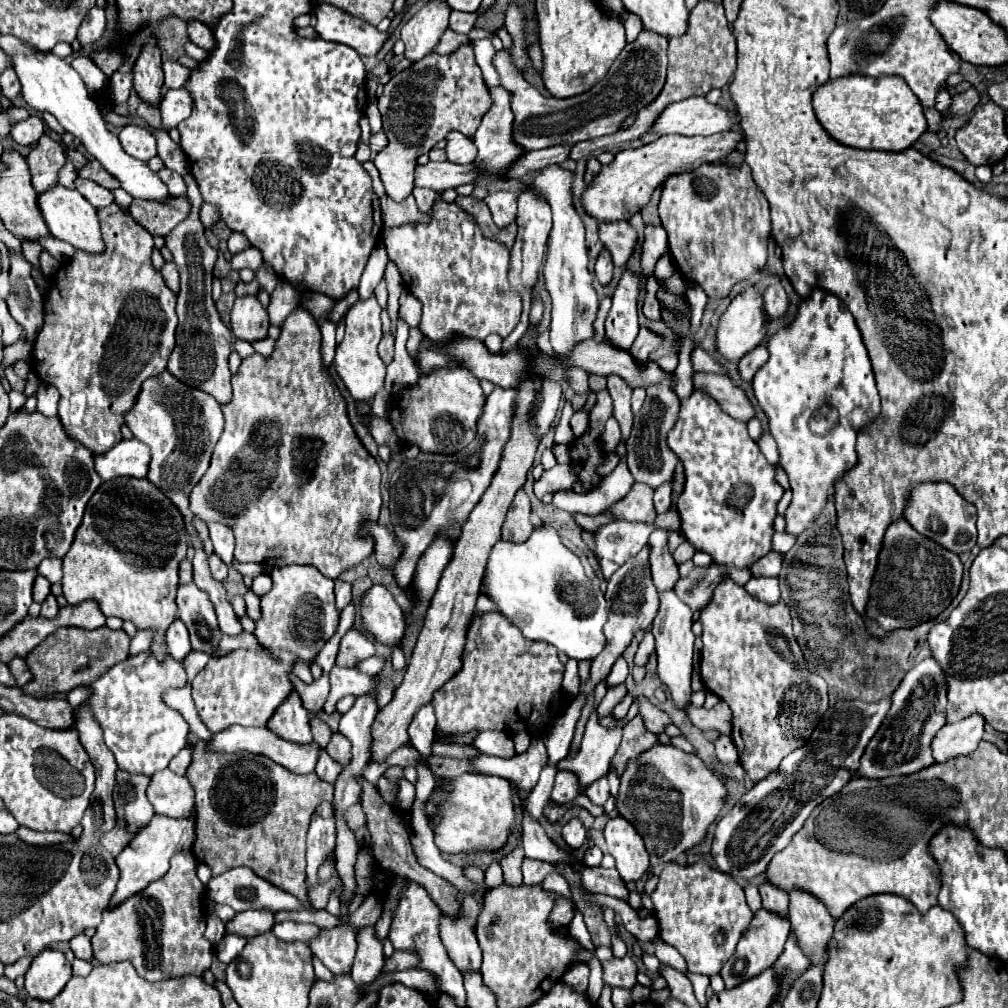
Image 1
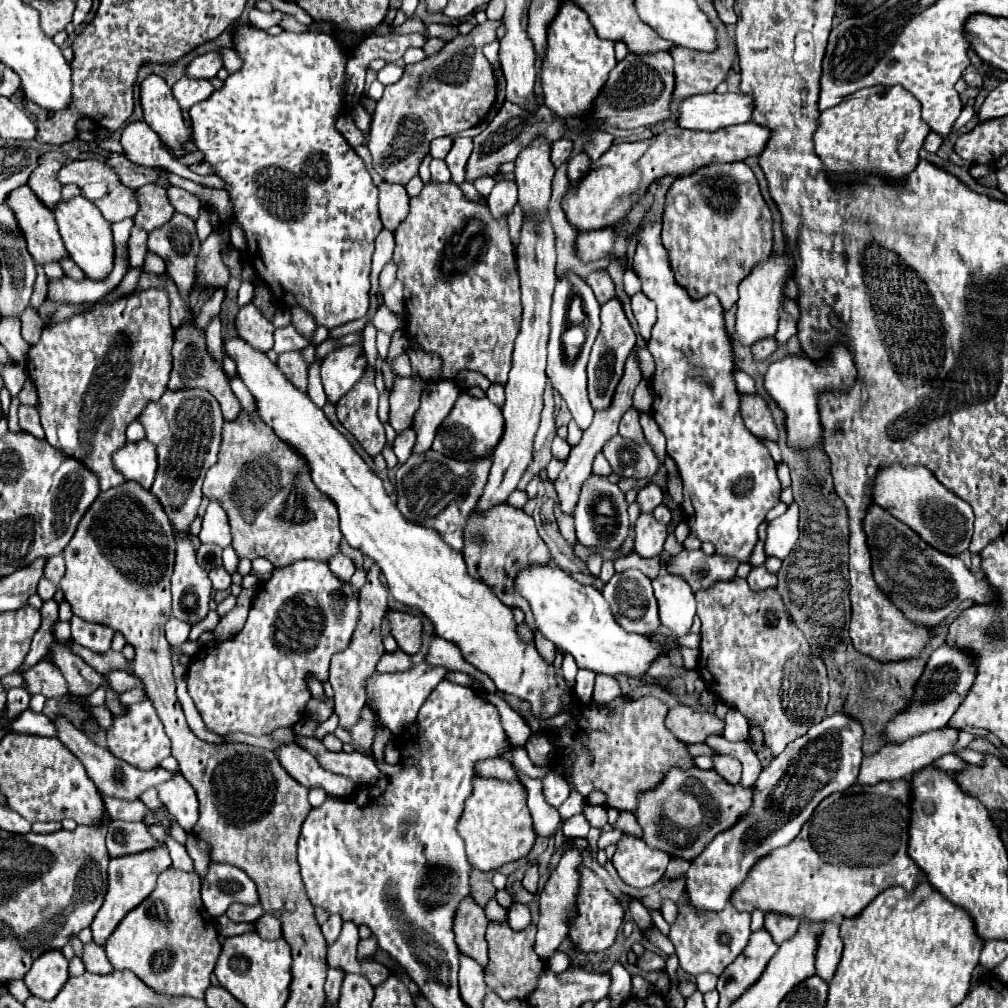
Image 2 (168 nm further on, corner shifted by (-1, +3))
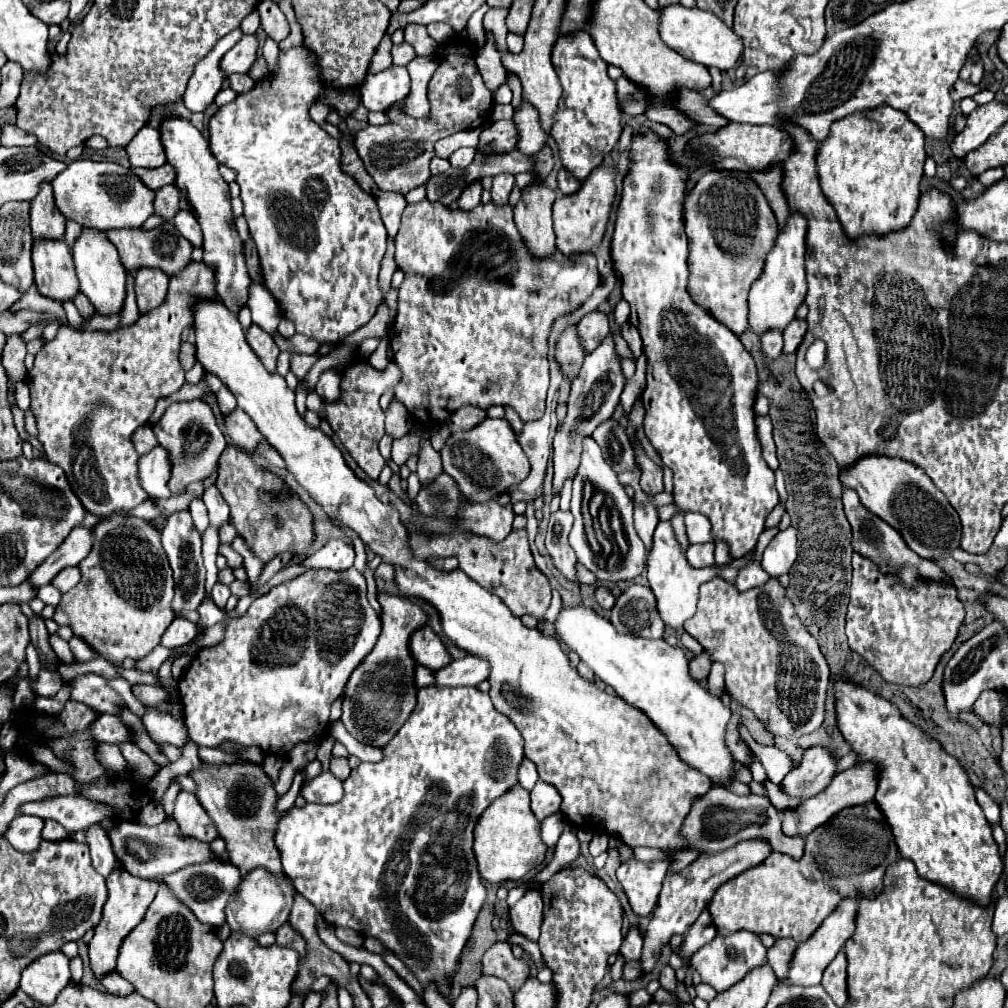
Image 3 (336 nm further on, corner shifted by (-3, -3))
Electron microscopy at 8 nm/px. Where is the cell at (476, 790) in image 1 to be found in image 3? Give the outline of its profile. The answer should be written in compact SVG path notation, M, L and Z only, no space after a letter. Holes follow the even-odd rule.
M515 784L509 792L505 792L487 806L483 816L479 816L475 824L473 836L473 852L479 864L479 874L487 882L517 882L545 860L547 846L539 838L539 820L531 812L529 792L519 784Z

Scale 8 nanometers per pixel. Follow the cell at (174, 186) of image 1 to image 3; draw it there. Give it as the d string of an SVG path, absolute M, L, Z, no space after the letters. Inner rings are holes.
M179 210L173 218L173 224L193 246L201 246L201 228L191 210Z

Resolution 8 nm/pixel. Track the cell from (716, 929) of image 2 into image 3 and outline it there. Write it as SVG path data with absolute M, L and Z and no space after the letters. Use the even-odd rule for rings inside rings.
M739 930L727 936L717 934L713 942L699 948L689 960L691 968L701 976L701 982L713 986L717 992L727 990L731 984L739 982L751 968L757 968L765 962L767 962L767 948L761 944L757 934L751 934L747 930Z

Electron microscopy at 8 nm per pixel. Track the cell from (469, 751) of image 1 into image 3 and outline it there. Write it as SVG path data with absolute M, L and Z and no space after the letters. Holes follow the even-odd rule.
M537 780L535 788L531 790L531 810L535 812L535 816L543 820L545 816L559 812L559 808L561 808L559 792L551 784Z

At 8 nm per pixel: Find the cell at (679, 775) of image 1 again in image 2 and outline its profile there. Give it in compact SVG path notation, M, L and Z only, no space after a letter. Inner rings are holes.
M673 768L657 790L639 796L637 822L643 828L643 840L647 846L683 860L693 860L717 834L721 834L721 830L729 830L729 826L749 810L751 796L751 788L743 788L739 784L733 786L715 770Z

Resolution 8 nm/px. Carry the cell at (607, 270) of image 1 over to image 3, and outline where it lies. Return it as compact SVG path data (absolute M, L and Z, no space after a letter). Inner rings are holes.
M593 310L587 316L583 316L583 320L579 324L579 334L583 338L585 352L591 352L595 348L595 344L599 344L599 340L603 340L603 336L607 336L607 332L609 332L607 312Z

